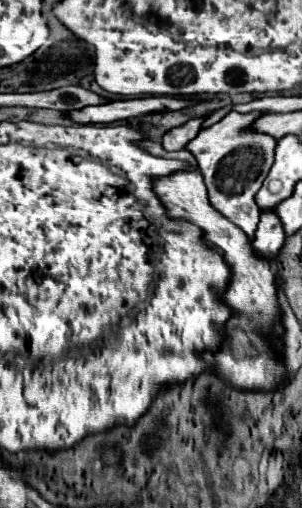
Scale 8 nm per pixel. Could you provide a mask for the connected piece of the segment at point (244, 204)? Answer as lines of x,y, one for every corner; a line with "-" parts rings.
231,111
227,117
223,117
219,123
203,129
185,149
193,151
193,157
197,159
197,165
201,169
209,203
217,207
217,211
231,219
237,227
241,227
247,235
251,235
251,241
255,237
255,227
259,223
259,207
255,203
255,195
267,177
271,165
273,165
273,151
277,141
269,135
251,133
249,125
259,117
259,113
241,115

